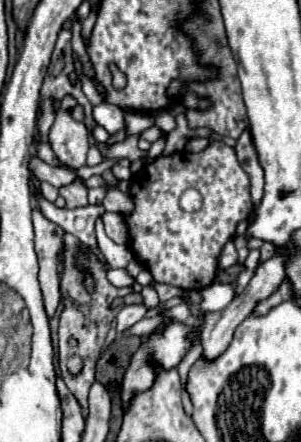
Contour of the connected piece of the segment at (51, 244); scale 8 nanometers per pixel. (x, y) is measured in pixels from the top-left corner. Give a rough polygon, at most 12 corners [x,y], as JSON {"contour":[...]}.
{"contour":[[33,208],[39,286],[49,318],[59,306],[57,254],[65,230]]}

